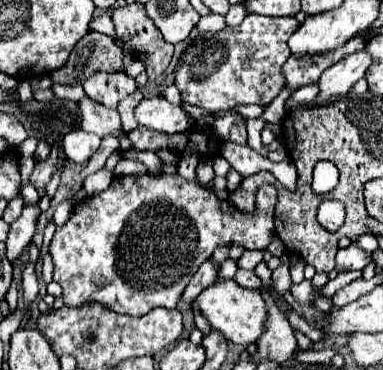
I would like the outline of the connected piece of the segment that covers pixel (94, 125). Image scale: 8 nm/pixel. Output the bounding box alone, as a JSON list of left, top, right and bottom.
[80,98,132,151]

